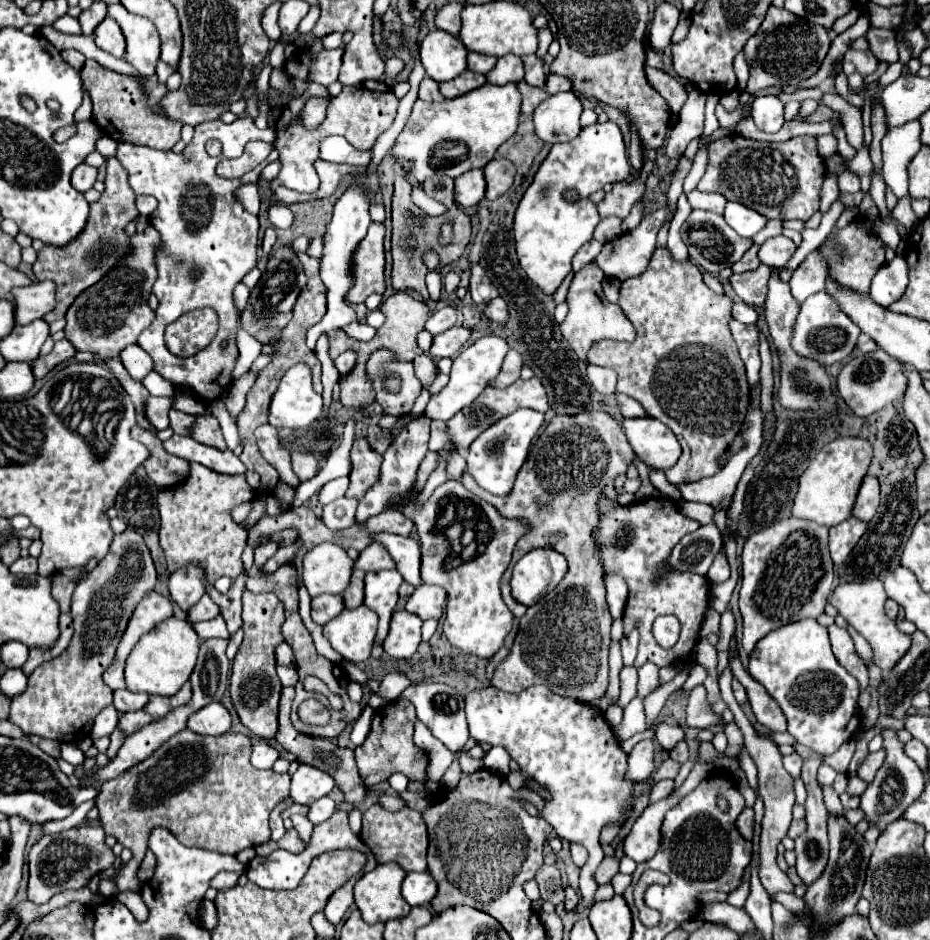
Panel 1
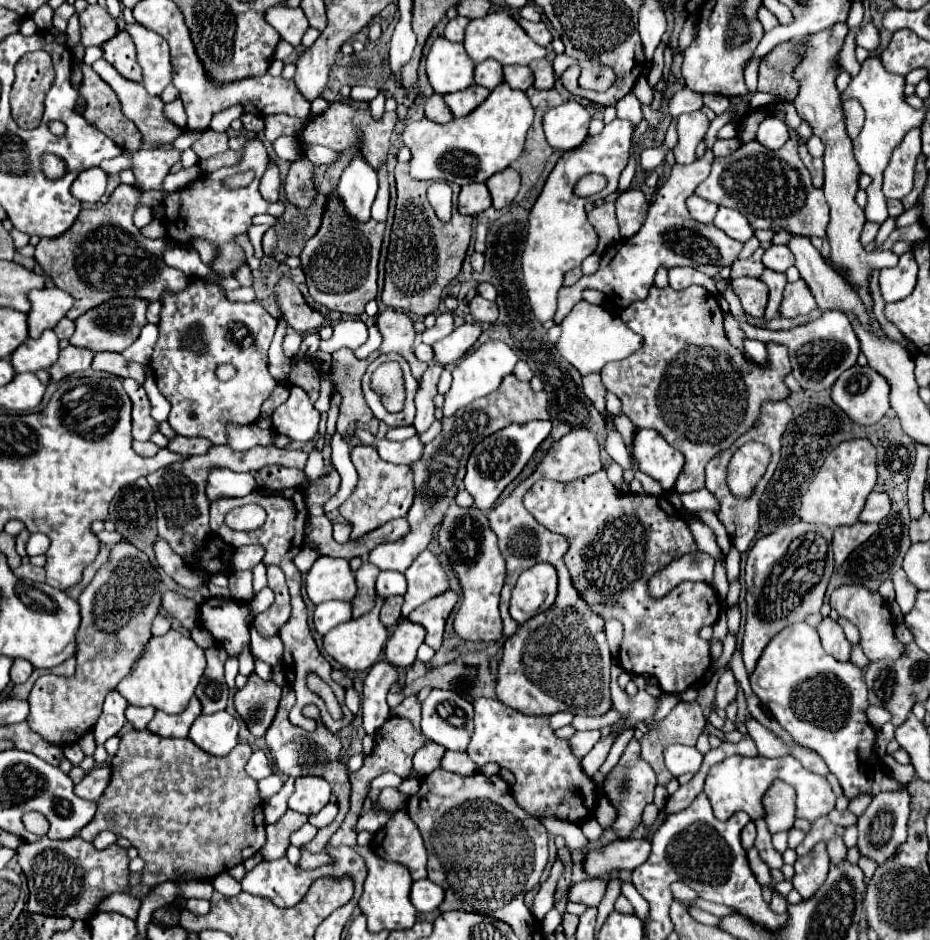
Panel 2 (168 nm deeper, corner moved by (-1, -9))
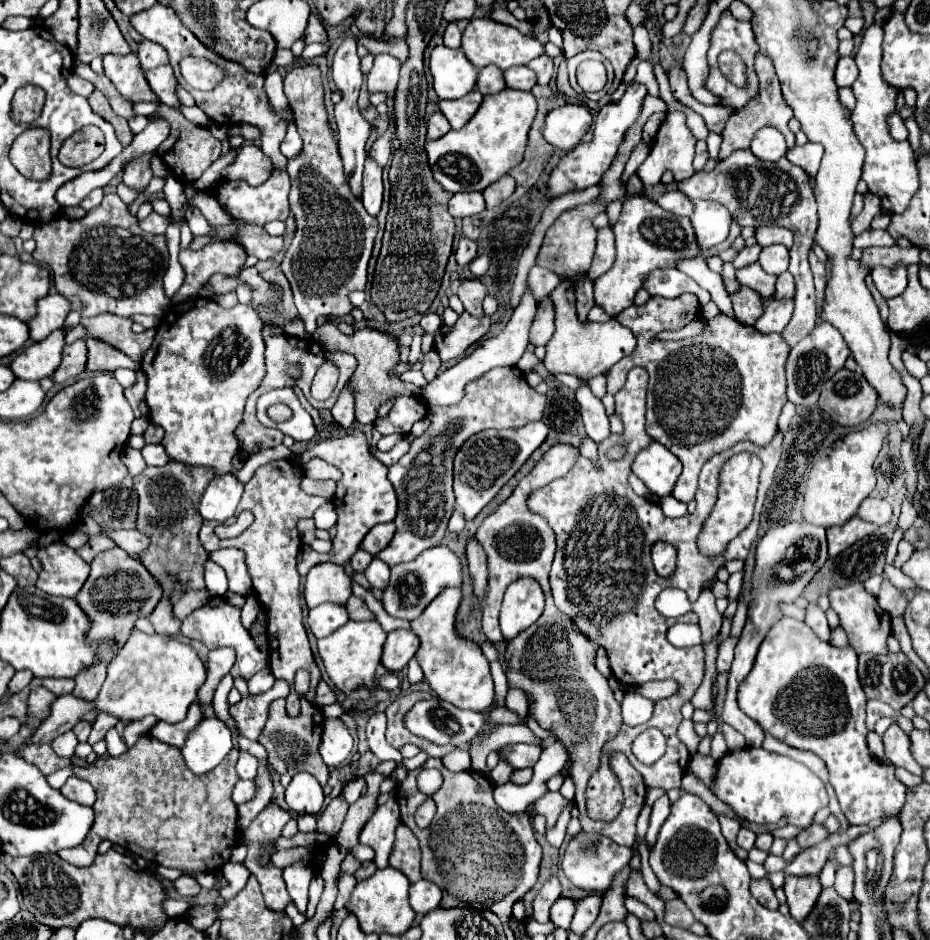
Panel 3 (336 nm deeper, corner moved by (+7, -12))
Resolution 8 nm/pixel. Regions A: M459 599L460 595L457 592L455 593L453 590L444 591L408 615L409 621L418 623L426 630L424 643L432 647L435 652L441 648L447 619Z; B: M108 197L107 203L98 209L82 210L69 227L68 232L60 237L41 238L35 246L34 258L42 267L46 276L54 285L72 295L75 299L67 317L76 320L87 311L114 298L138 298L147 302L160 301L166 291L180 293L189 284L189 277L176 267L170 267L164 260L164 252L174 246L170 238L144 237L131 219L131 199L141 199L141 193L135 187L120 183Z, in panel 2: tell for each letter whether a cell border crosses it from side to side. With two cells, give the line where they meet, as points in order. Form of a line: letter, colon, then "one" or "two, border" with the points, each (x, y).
A: one
B: one

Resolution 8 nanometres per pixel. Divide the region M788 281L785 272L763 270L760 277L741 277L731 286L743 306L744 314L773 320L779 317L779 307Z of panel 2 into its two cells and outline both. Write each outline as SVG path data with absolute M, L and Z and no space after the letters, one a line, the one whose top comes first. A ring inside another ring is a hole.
M771 269L763 270L760 277L768 288L768 303L765 308L764 319L773 320L779 317L779 307L783 299L783 292L788 283L785 272L772 271Z
M741 277L732 280L731 286L743 306L744 314L764 318L768 303L768 288L759 278Z

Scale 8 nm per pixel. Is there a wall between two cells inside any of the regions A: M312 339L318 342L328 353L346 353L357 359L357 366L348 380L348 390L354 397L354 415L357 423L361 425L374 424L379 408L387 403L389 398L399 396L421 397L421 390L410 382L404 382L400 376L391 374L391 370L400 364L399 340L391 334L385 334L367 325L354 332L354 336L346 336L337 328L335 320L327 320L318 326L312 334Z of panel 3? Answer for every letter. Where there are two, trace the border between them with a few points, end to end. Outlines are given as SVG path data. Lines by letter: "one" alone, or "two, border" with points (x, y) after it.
A: one

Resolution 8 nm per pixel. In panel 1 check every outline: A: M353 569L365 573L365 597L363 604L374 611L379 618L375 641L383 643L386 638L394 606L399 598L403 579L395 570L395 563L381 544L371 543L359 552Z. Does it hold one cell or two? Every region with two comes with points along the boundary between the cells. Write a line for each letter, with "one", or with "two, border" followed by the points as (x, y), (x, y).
A: two, border (394, 569), (380, 569), (365, 573)

